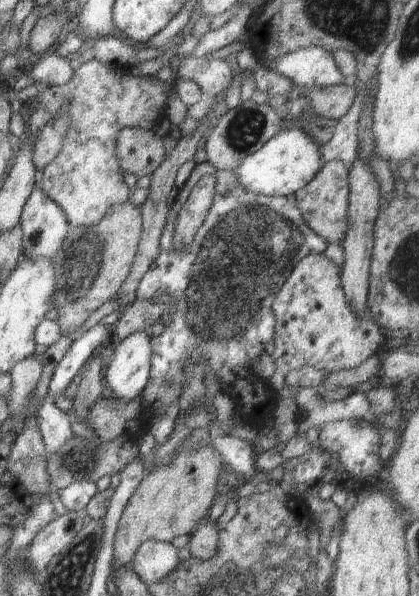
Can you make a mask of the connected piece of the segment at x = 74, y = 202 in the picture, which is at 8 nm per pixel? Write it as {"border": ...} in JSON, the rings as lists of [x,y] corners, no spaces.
{"border":[[[93,59],[75,70],[72,80],[66,86],[50,85],[32,100],[32,108],[30,108],[30,112],[26,113],[26,120],[32,130],[41,130],[46,127],[56,115],[67,117],[68,128],[66,128],[63,147],[58,157],[54,158],[50,162],[50,166],[44,170],[40,188],[48,198],[64,210],[64,214],[70,220],[73,228],[90,228],[94,224],[100,224],[112,206],[122,206],[124,202],[129,201],[132,190],[124,182],[124,173],[118,166],[116,156],[118,132],[124,128],[142,128],[152,131],[154,120],[159,116],[164,116],[167,112],[168,93],[172,90],[175,88],[170,86],[169,81],[136,76],[131,72],[129,66],[118,64],[118,62],[102,64]]]}

